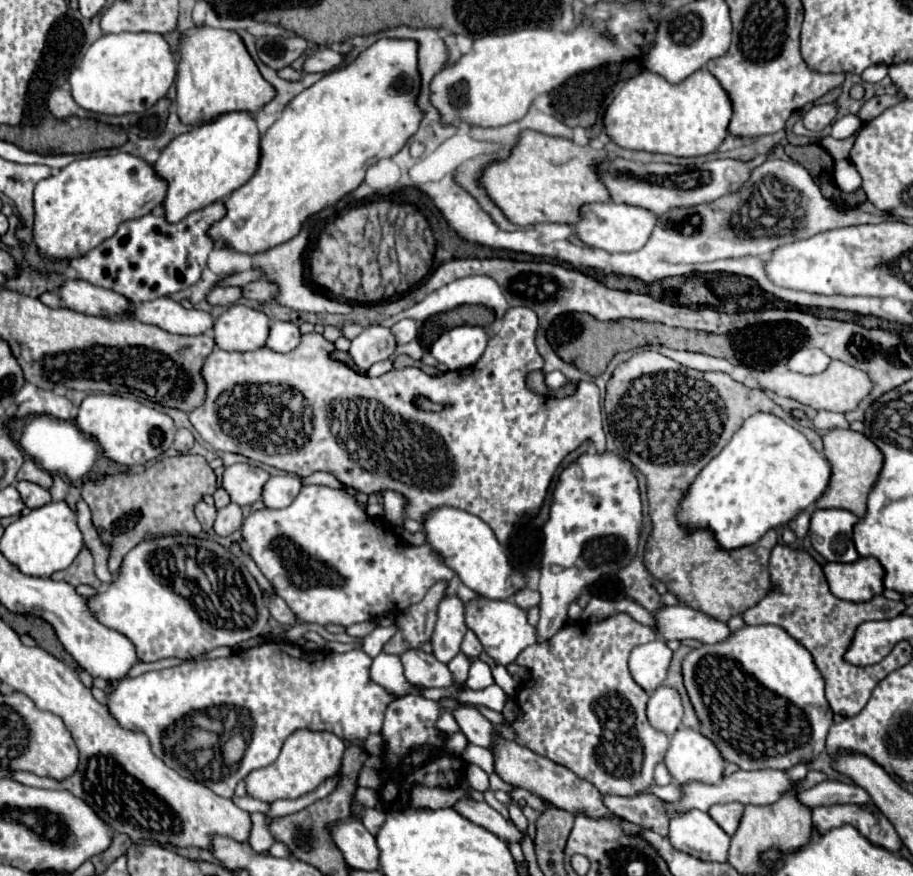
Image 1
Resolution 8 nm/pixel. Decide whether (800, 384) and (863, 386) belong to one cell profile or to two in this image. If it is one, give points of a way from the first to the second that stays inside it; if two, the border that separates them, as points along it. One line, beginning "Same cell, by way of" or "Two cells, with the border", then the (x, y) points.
Same cell, by way of (831, 386)

